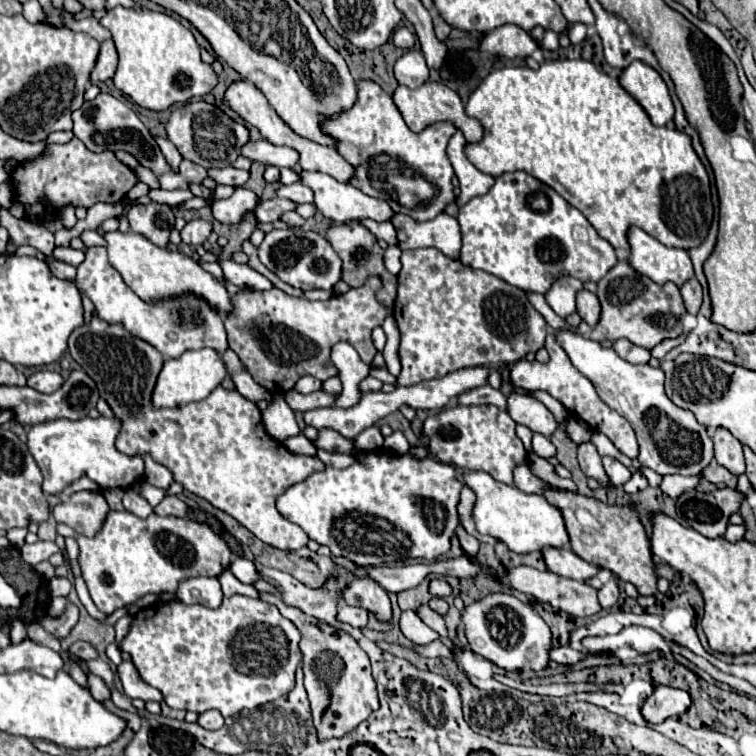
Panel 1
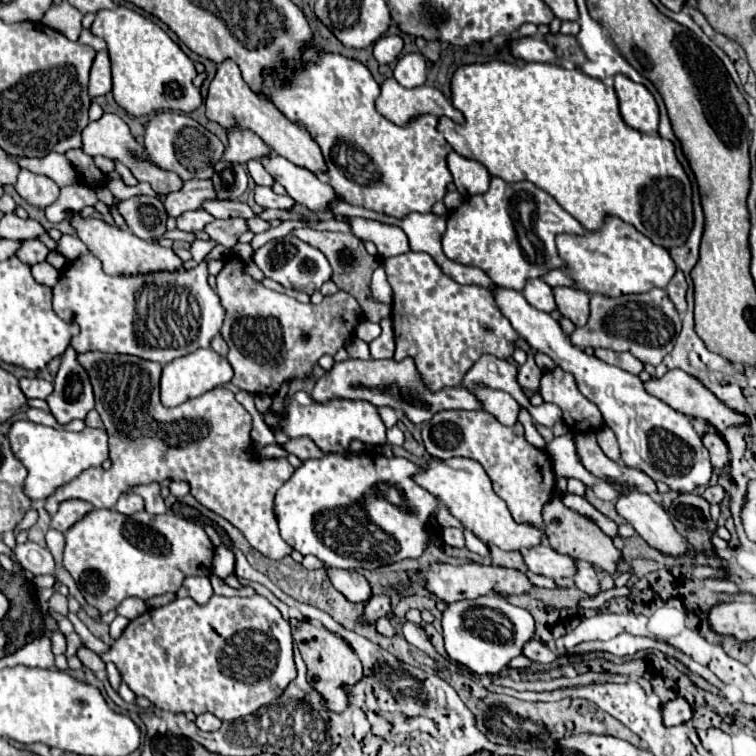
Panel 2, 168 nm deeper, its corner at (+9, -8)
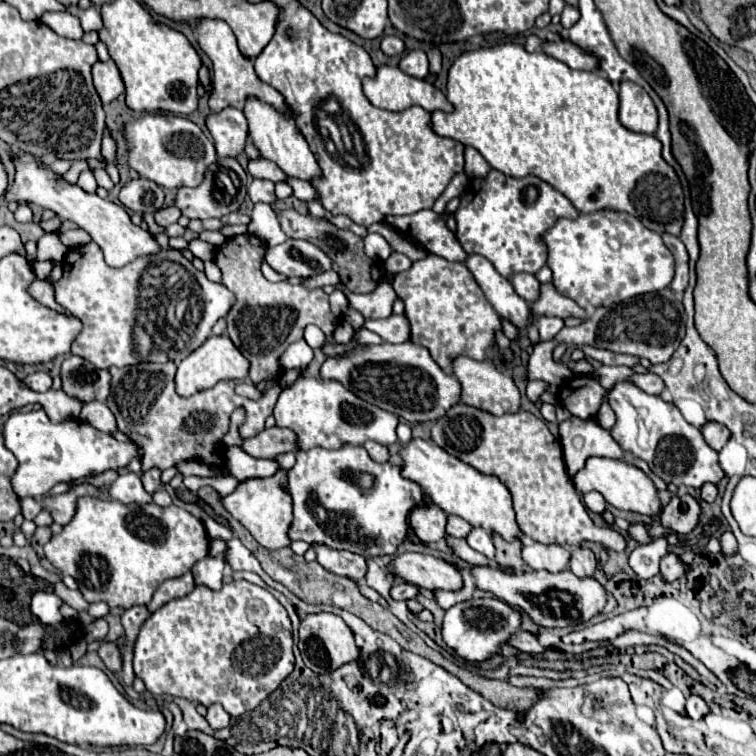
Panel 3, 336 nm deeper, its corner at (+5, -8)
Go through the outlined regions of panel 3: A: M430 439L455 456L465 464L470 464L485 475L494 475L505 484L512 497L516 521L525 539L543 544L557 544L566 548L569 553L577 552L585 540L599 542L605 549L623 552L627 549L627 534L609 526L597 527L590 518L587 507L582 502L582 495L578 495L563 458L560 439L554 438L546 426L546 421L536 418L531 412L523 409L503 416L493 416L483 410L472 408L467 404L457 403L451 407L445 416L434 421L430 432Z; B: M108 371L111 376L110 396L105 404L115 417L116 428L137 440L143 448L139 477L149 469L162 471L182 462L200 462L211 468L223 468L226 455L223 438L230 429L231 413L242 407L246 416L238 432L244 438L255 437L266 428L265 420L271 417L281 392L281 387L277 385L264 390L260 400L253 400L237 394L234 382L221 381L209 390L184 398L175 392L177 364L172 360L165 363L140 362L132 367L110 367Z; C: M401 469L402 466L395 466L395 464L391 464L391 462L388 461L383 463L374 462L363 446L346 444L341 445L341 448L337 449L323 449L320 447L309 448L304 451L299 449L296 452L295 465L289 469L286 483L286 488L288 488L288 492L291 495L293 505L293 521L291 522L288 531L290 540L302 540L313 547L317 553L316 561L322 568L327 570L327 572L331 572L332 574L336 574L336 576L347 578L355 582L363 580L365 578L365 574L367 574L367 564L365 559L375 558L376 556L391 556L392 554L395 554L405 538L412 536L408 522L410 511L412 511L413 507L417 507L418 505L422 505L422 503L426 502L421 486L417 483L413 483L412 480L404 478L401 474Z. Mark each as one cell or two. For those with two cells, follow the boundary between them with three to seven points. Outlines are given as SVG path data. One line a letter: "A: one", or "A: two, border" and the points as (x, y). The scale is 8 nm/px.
A: one
B: one
C: two, border (311, 546), (314, 543), (326, 544), (332, 548), (343, 548), (359, 553), (365, 558)

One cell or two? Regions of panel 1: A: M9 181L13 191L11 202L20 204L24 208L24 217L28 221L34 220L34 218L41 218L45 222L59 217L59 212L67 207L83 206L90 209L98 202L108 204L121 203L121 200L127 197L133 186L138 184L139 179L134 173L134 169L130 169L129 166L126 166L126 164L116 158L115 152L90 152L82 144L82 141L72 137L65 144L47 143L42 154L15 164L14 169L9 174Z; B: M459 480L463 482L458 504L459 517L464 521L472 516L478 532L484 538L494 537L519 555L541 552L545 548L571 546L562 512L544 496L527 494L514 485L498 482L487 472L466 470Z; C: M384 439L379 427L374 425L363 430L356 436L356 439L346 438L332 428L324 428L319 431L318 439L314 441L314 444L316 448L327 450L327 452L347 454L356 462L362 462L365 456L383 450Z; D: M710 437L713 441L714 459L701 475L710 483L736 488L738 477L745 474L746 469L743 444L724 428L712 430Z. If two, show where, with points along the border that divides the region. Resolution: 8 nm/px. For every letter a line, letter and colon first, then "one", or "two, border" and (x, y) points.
A: one
B: two, border (463, 485), (466, 485), (475, 495), (471, 515)
C: two, border (354, 439), (353, 442), (357, 449), (375, 450)
D: two, border (714, 459), (726, 469), (737, 477)

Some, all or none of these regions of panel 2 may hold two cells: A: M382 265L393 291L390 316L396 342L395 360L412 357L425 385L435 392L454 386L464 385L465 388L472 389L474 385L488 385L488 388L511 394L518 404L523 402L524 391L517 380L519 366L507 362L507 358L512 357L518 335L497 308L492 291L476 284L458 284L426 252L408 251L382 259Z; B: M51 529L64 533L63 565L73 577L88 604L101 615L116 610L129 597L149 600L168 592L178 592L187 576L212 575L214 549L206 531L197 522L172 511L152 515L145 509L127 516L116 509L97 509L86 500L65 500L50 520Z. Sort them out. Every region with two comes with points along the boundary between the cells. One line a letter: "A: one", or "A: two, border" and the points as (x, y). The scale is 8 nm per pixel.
A: two, border (506, 359), (490, 353), (484, 353), (464, 374), (462, 384)
B: two, border (93, 508), (87, 511), (64, 533)

